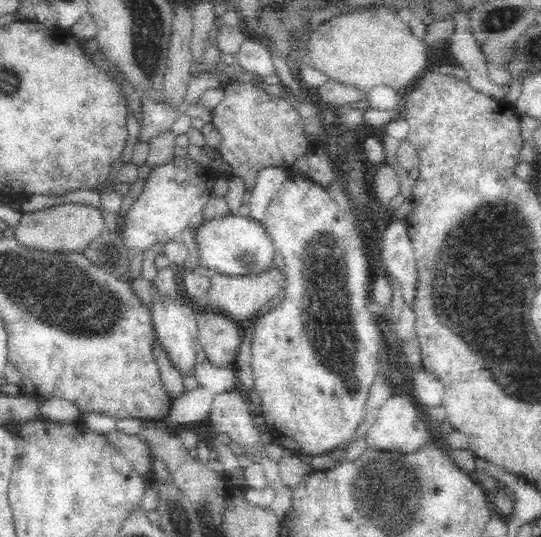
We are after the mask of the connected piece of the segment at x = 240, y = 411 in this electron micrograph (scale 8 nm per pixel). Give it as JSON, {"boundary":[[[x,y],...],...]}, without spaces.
{"boundary":[[[225,390],[225,392],[219,392],[217,396],[215,396],[215,406],[211,404],[208,418],[211,424],[213,424],[214,432],[225,432],[225,434],[229,434],[230,439],[237,442],[237,444],[243,448],[243,452],[245,452],[253,462],[261,465],[261,468],[266,474],[267,482],[271,485],[275,485],[275,487],[279,489],[279,496],[275,498],[275,502],[271,504],[270,508],[273,509],[275,514],[281,519],[285,516],[286,510],[290,505],[291,488],[283,484],[279,475],[280,472],[277,463],[267,456],[267,448],[265,448],[265,443],[261,441],[261,429],[255,427],[250,412],[250,404],[245,404],[245,402],[243,402],[239,391]]]}

